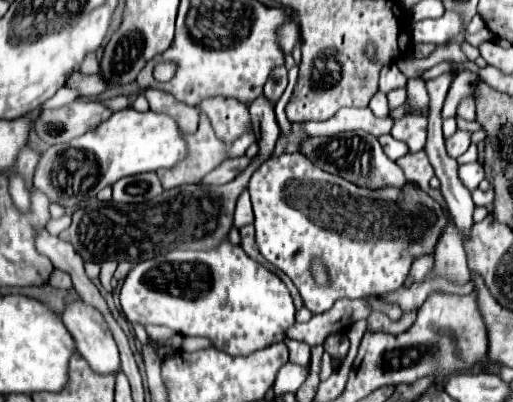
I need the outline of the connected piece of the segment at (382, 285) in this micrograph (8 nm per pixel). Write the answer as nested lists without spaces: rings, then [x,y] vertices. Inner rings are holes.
[[[299,152],[269,158],[269,162],[251,176],[249,194],[255,212],[255,242],[259,252],[267,262],[291,278],[311,314],[329,310],[339,298],[383,296],[399,290],[411,264],[417,258],[435,252],[435,246],[449,224],[447,210],[413,182],[405,182],[403,188],[383,186],[371,190],[317,168]],[[311,258],[321,258],[327,264],[331,276],[329,288],[319,288],[313,282],[309,274]]]

